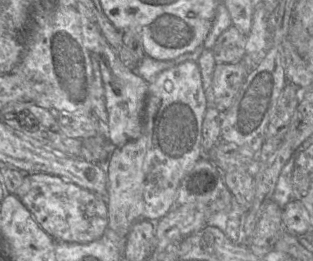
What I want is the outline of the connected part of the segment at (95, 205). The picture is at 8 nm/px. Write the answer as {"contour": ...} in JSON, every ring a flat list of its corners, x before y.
{"contour":[[42,172,24,174,24,181,16,196,47,234,55,240,80,244,93,242,103,236,108,228,105,197,55,175]]}

